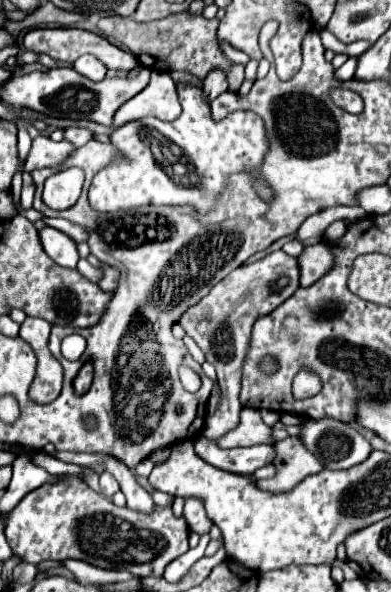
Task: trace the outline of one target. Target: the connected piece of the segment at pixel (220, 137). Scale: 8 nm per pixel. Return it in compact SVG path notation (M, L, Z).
M177 83L177 95L179 95L179 101L181 101L181 107L183 107L183 113L175 119L175 121L161 121L161 119L155 119L155 117L143 117L143 119L137 119L137 121L129 121L121 127L115 127L111 137L109 137L109 143L119 151L119 157L115 157L107 167L103 167L91 181L91 187L89 187L89 203L93 209L97 211L103 211L103 213L109 213L109 211L115 211L115 209L127 209L127 205L193 205L197 207L201 213L205 213L207 209L211 209L211 205L215 203L215 197L219 193L219 189L223 189L223 181L227 179L227 173L239 173L243 171L256 170L259 166L259 161L263 159L263 153L267 151L267 135L263 133L263 121L259 115L251 113L251 111L233 111L229 113L225 119L221 121L213 121L211 117L211 105L205 101L203 97L203 89L201 87L193 87L189 83Z

